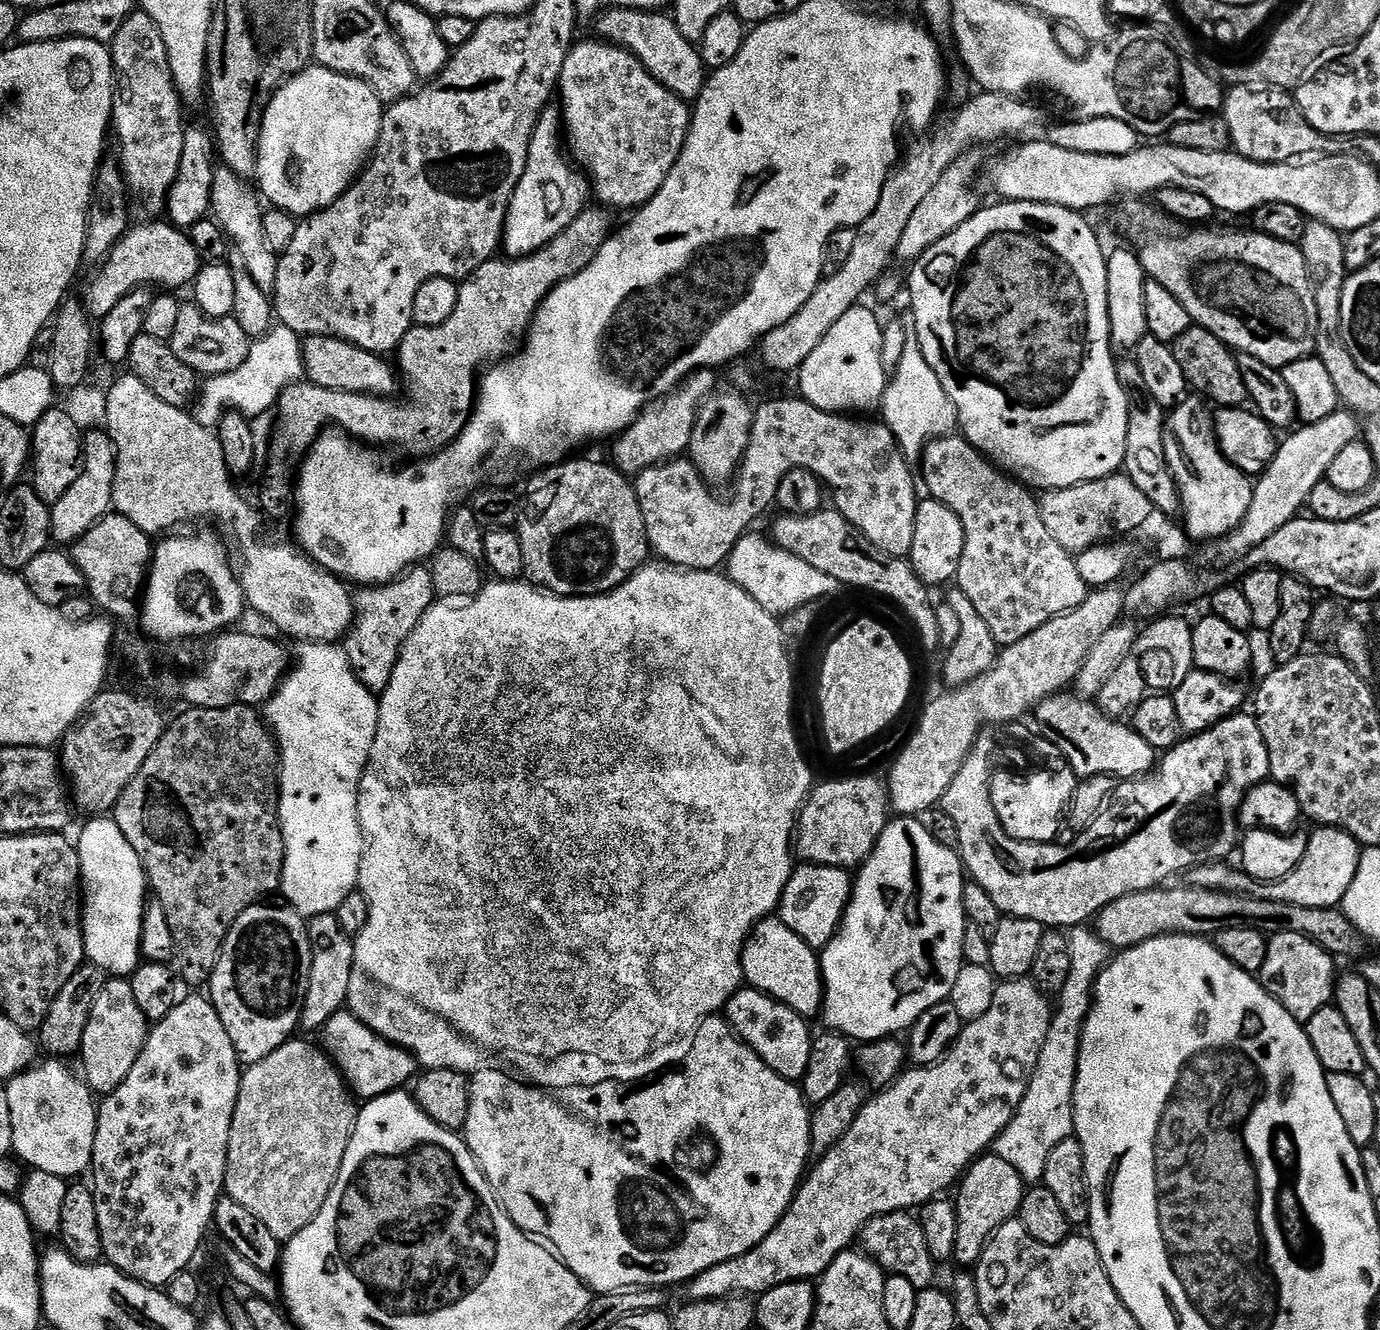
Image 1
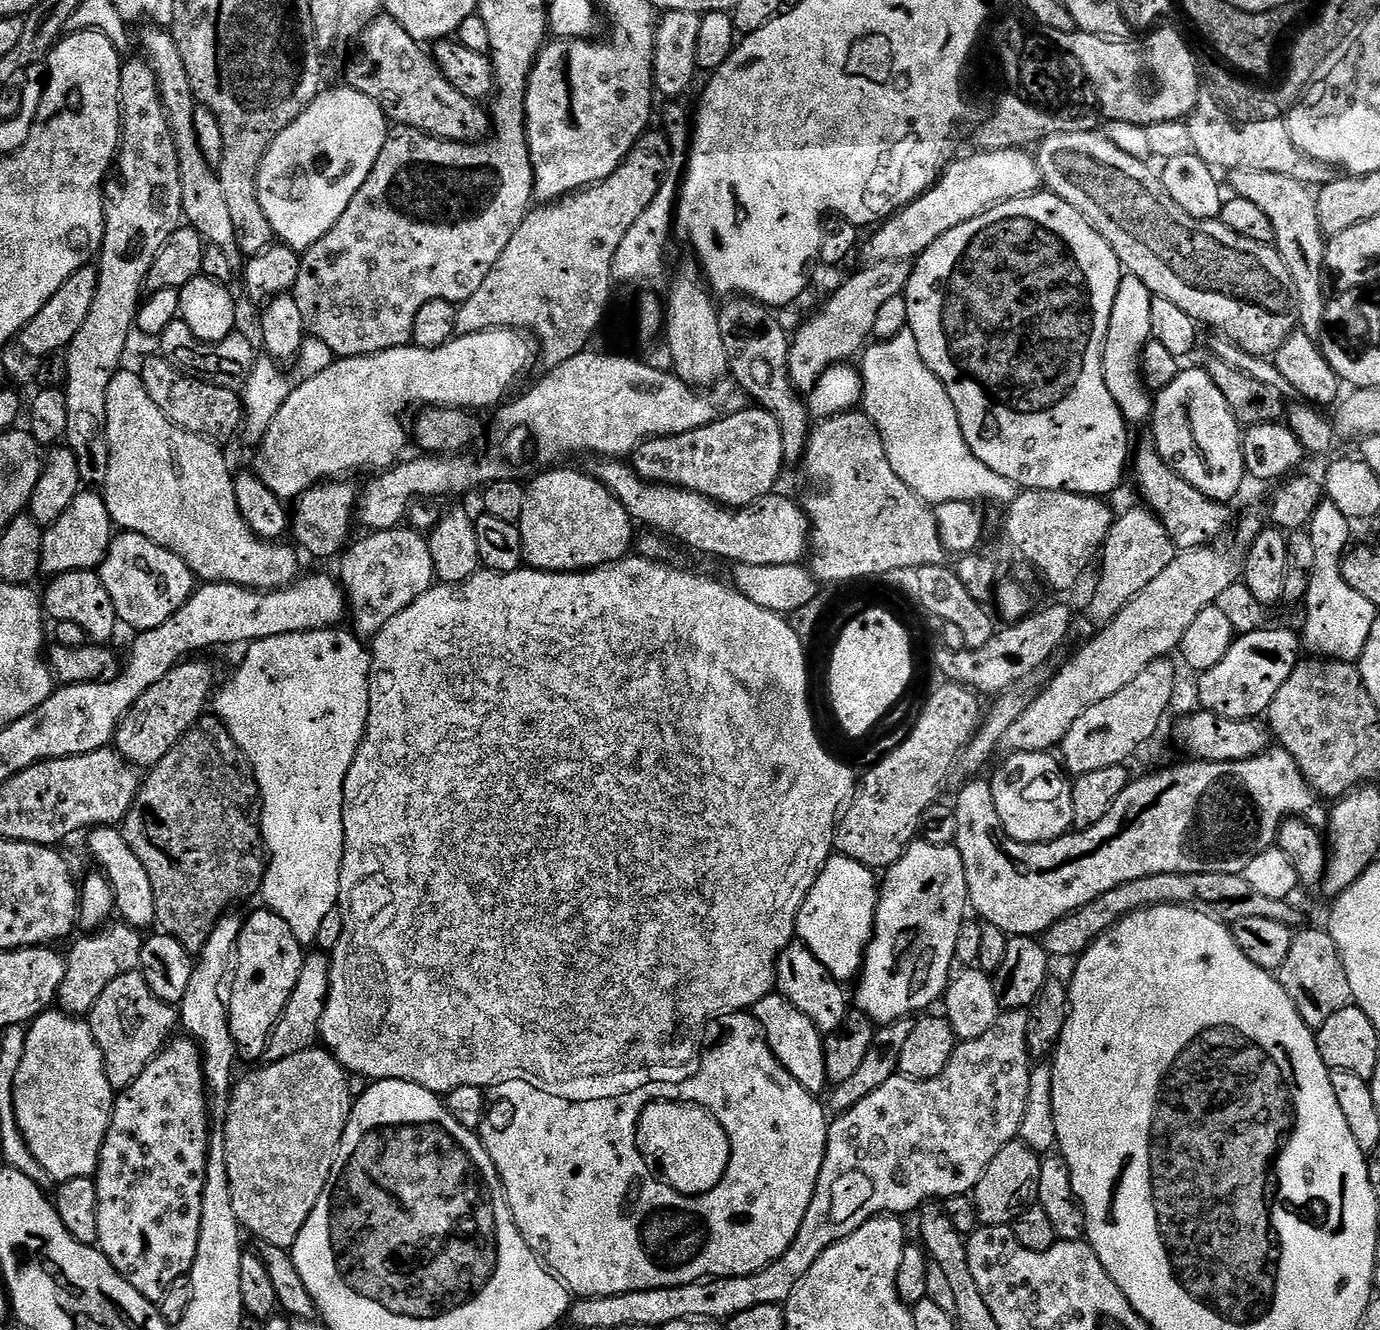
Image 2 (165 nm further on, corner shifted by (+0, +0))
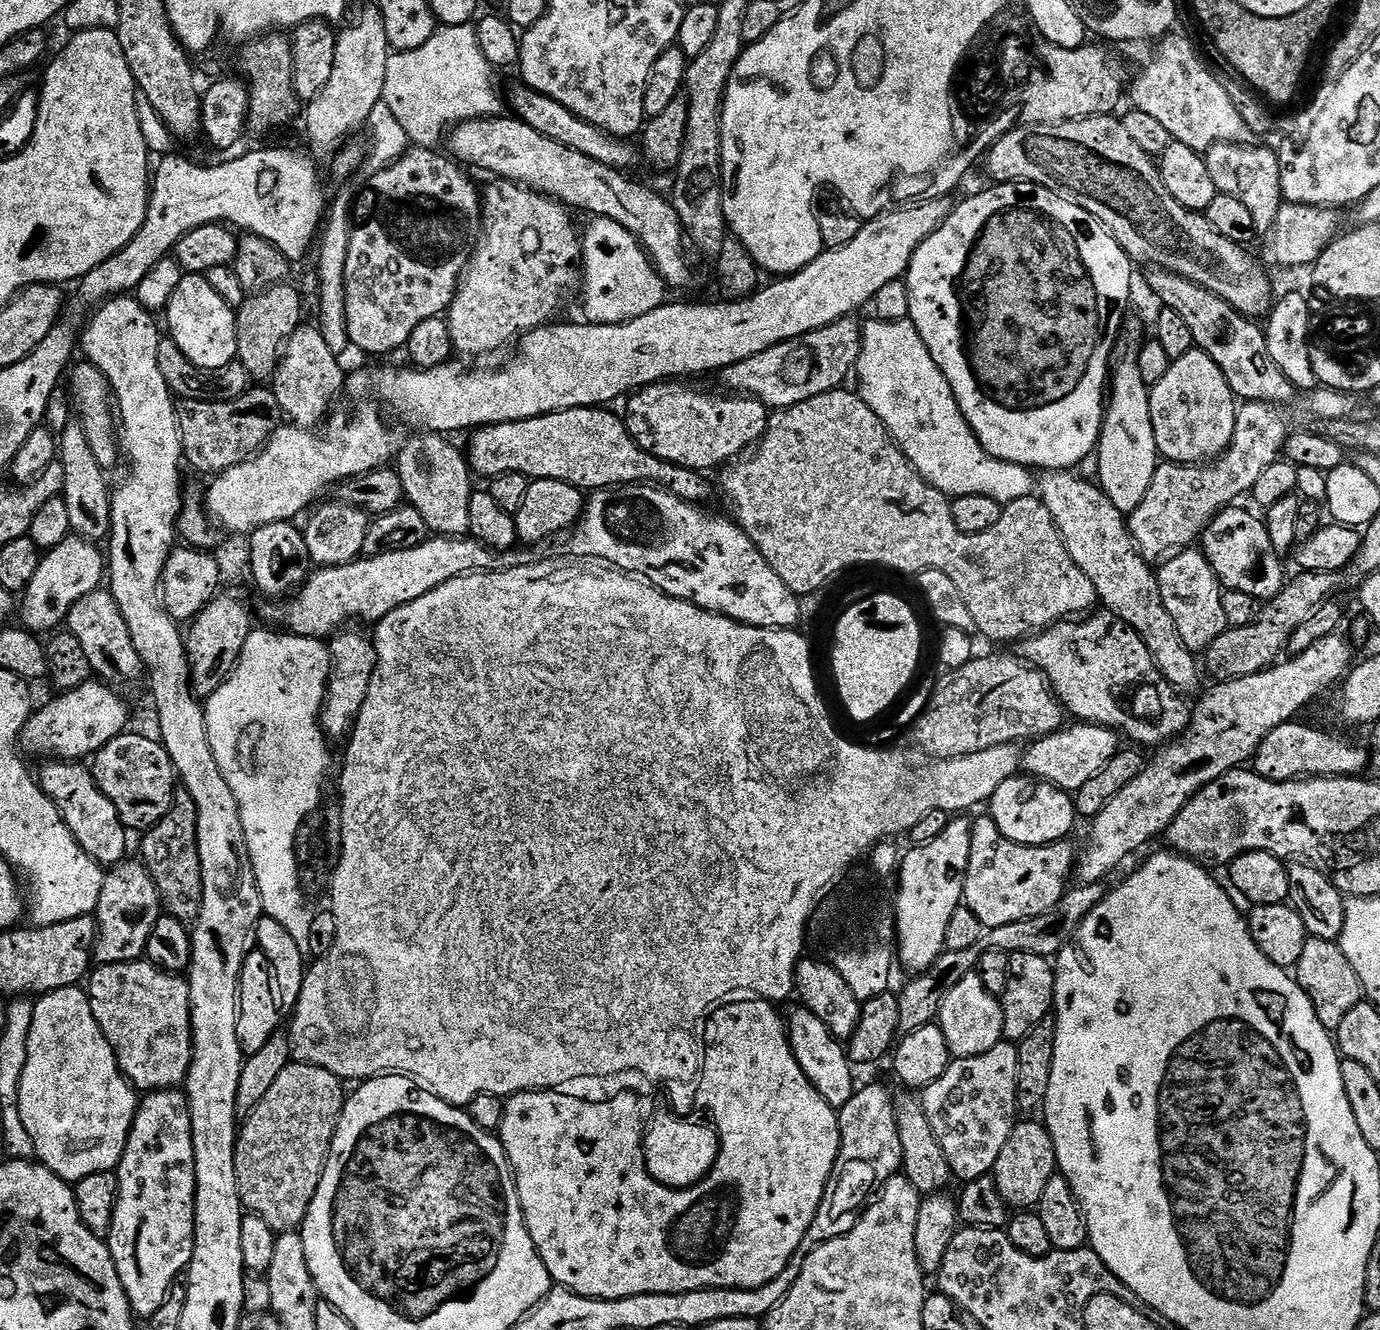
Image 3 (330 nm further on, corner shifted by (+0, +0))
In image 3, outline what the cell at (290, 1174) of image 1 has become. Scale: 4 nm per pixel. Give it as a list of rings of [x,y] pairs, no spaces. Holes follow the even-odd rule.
[[[293,1062],[282,1070],[282,1074],[278,1074],[266,1098],[262,1098],[262,1102],[258,1102],[258,1106],[254,1106],[252,1113],[243,1117],[239,1125],[234,1166],[238,1174],[240,1203],[251,1215],[263,1218],[277,1234],[297,1231],[310,1210],[310,1202],[314,1202],[314,1194],[318,1190],[318,1182],[322,1182],[332,1139],[344,1109],[344,1088],[342,1081],[330,1074],[330,1070]]]

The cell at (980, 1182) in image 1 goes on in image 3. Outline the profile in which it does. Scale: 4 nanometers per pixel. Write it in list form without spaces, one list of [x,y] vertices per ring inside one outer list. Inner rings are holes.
[[[1032,1118],[1021,1119],[1012,1127],[1010,1138],[1006,1138],[1006,1146],[1002,1146],[996,1167],[990,1175],[996,1181],[998,1194],[1007,1202],[1012,1210],[1032,1210],[1037,1207],[1046,1190],[1046,1182],[1057,1175],[1056,1151],[1043,1123],[1032,1121]]]

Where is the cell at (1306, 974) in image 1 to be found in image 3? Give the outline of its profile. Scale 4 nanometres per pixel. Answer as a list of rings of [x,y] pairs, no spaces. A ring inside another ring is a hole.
[[[1309,938],[1306,946],[1302,946],[1302,958],[1298,958],[1296,963],[1294,979],[1310,998],[1318,1014],[1318,1022],[1322,1022],[1322,1026],[1326,1029],[1336,1029],[1342,1018],[1346,1018],[1346,1014],[1350,1014],[1354,1006],[1362,1003],[1358,974],[1354,974],[1354,966],[1350,966],[1350,958],[1346,958],[1346,954],[1335,940]]]

